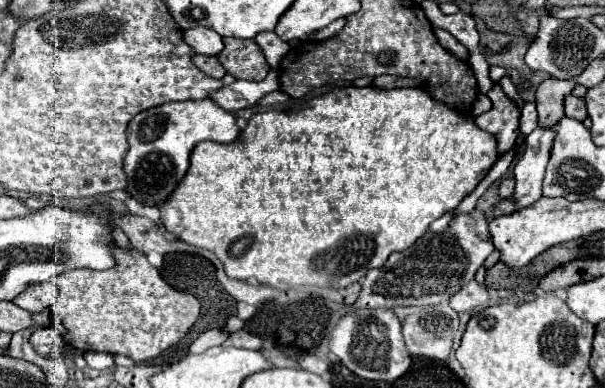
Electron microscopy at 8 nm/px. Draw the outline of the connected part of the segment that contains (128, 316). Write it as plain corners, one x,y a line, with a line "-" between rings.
110,245
112,257
116,265
106,271
94,271
94,269
74,269
60,273
58,277
52,277
52,283
58,285
58,295
54,299
52,313
62,319
64,329
68,331
70,339
68,345
80,351
102,351
110,355
126,355
136,363
156,359
162,351
168,347
178,345
186,333
192,329
192,325
200,317
200,301
194,295
186,295
182,291
174,291
170,287
160,271
152,267
136,249
120,249
118,245

